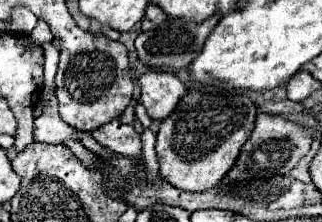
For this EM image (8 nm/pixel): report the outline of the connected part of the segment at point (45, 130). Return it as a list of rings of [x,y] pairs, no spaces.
[[[44,88],[43,91],[45,92],[42,92],[42,98],[48,100],[48,107],[44,115],[40,115],[34,121],[34,141],[62,143],[64,139],[78,139],[80,131],[76,131],[74,127],[68,127],[68,123],[64,123],[58,115],[55,89]]]

